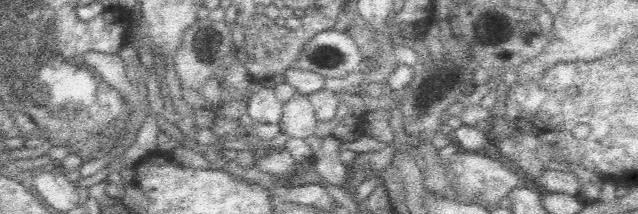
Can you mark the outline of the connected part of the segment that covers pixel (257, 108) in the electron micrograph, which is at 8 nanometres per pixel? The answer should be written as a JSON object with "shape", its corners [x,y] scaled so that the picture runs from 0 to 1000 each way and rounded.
{"shape":[[[408,407],[389,467],[387,528],[400,579],[439,575],[447,486],[433,458],[429,416]]]}

